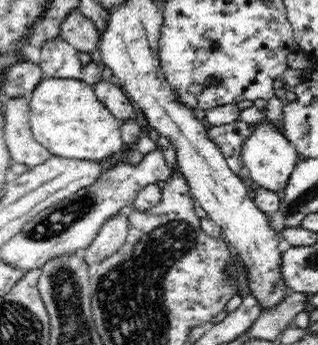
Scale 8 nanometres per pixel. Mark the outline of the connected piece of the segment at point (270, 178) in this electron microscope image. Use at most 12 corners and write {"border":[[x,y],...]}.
{"border":[[264,118],[242,142],[255,186],[284,190],[299,161],[282,125]]}

